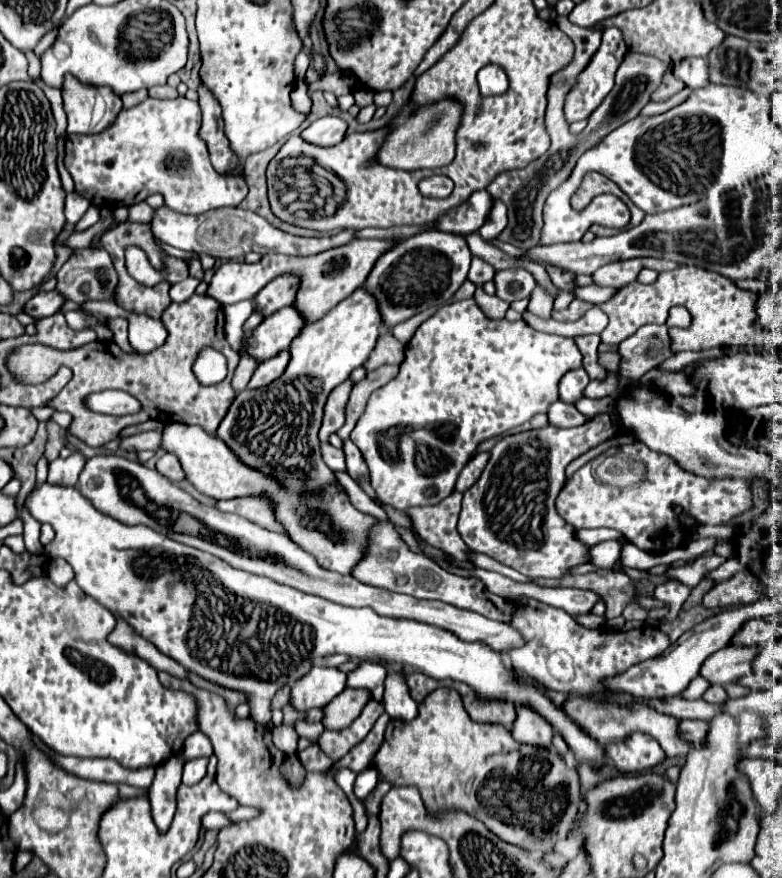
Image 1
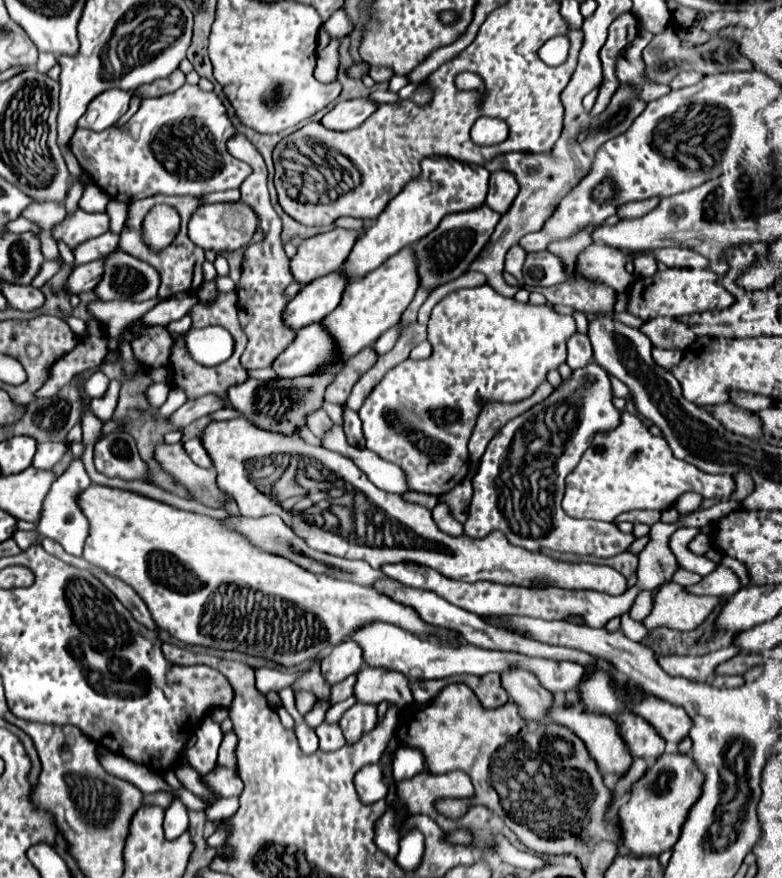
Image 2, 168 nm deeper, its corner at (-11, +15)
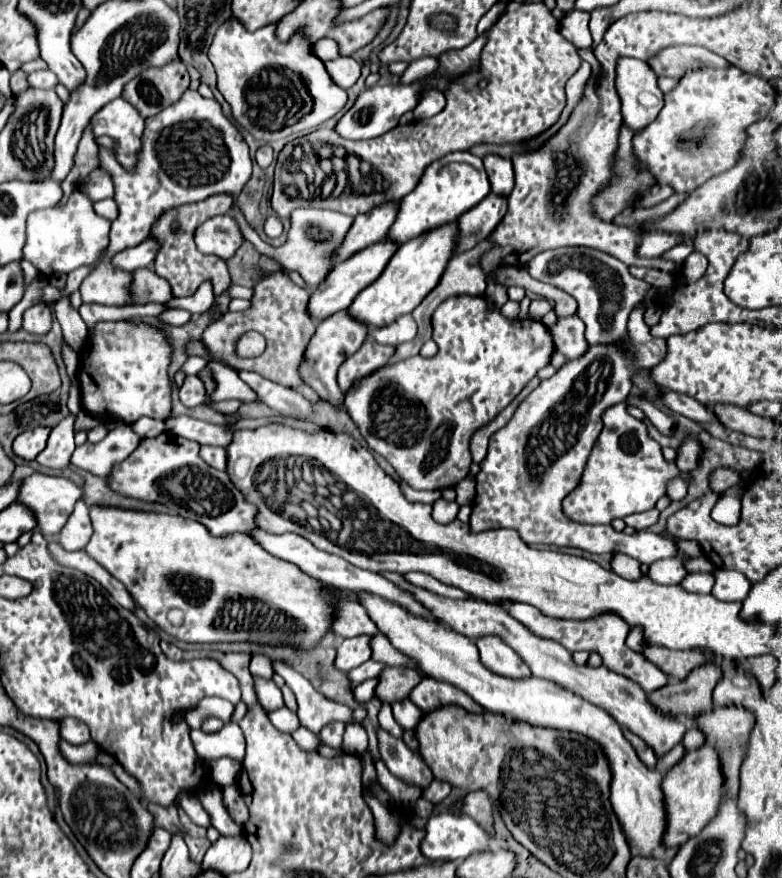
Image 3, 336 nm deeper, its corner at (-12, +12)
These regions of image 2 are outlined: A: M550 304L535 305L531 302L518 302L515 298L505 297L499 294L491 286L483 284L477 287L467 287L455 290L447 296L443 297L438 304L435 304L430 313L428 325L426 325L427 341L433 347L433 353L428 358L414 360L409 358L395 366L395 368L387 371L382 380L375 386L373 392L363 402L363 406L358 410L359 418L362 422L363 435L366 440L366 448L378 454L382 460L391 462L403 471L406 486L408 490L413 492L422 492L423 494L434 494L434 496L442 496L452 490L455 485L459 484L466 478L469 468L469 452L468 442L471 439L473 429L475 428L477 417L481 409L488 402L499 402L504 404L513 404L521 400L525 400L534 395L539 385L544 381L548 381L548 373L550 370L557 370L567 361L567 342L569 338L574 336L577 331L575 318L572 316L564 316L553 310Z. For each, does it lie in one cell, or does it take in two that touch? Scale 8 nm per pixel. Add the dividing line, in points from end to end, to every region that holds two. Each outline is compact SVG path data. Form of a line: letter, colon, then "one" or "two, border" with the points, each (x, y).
A: one

